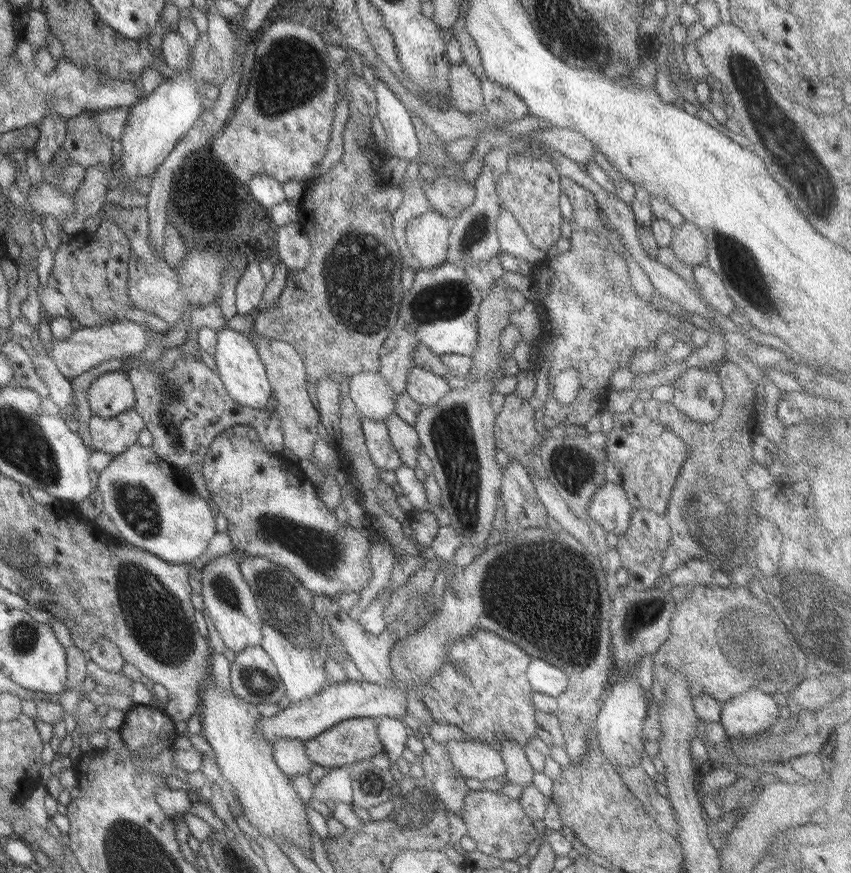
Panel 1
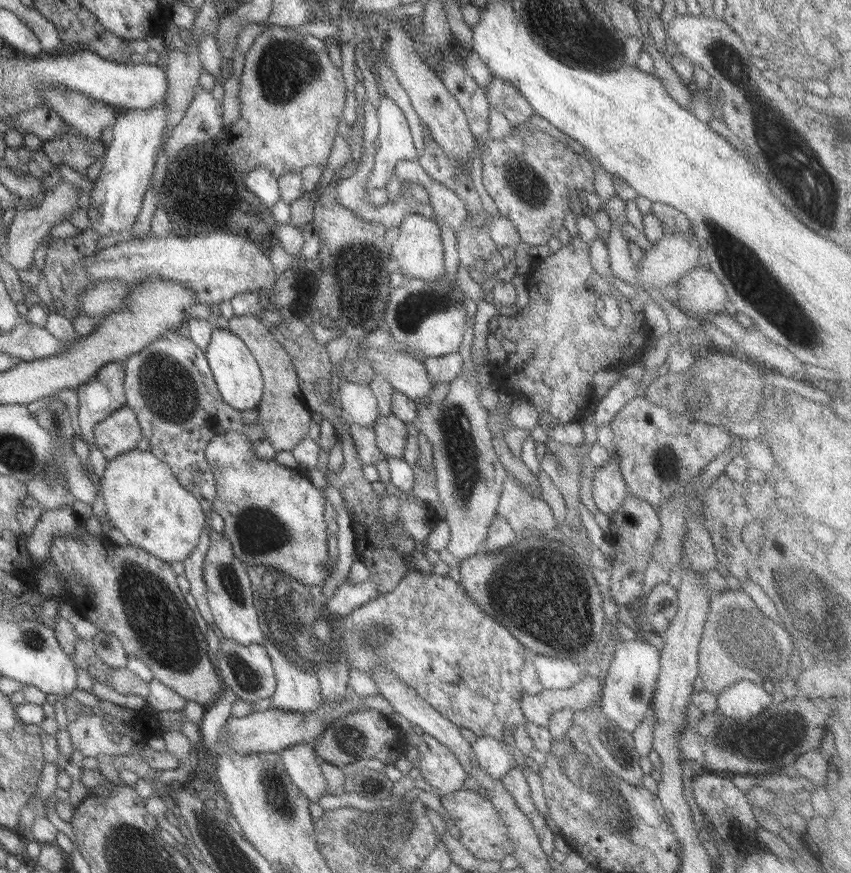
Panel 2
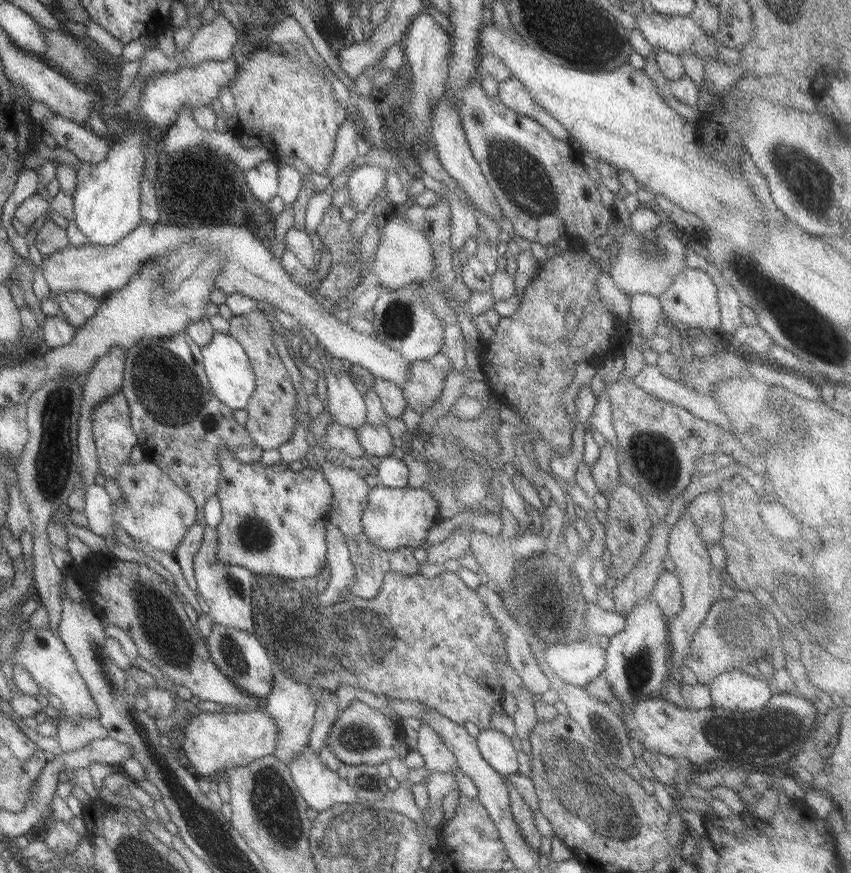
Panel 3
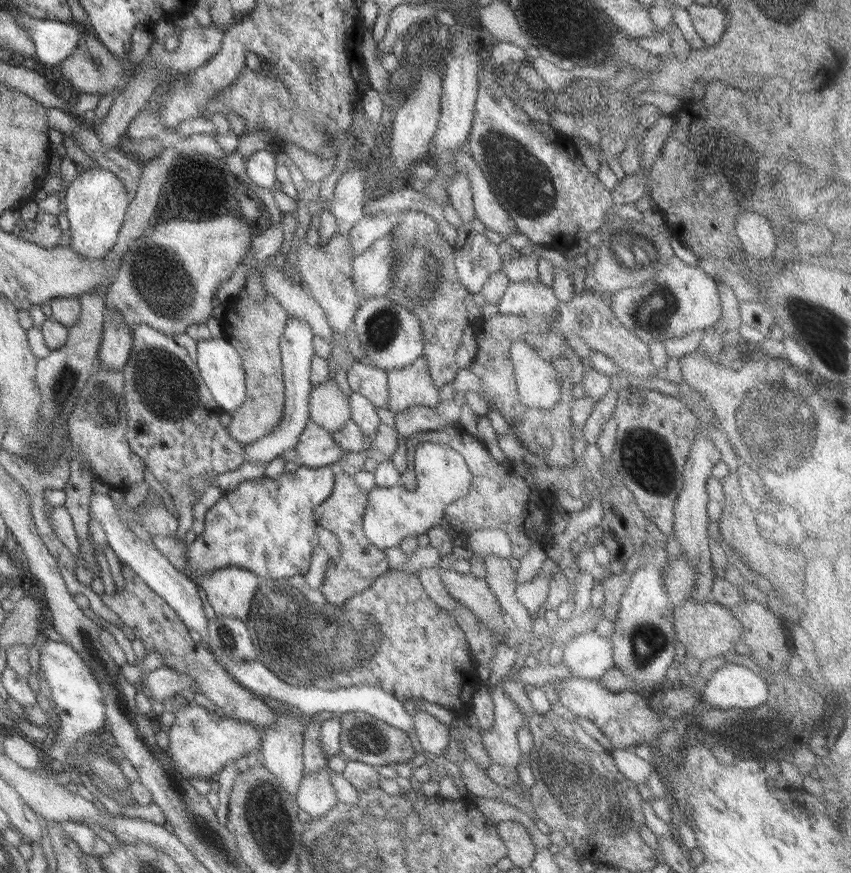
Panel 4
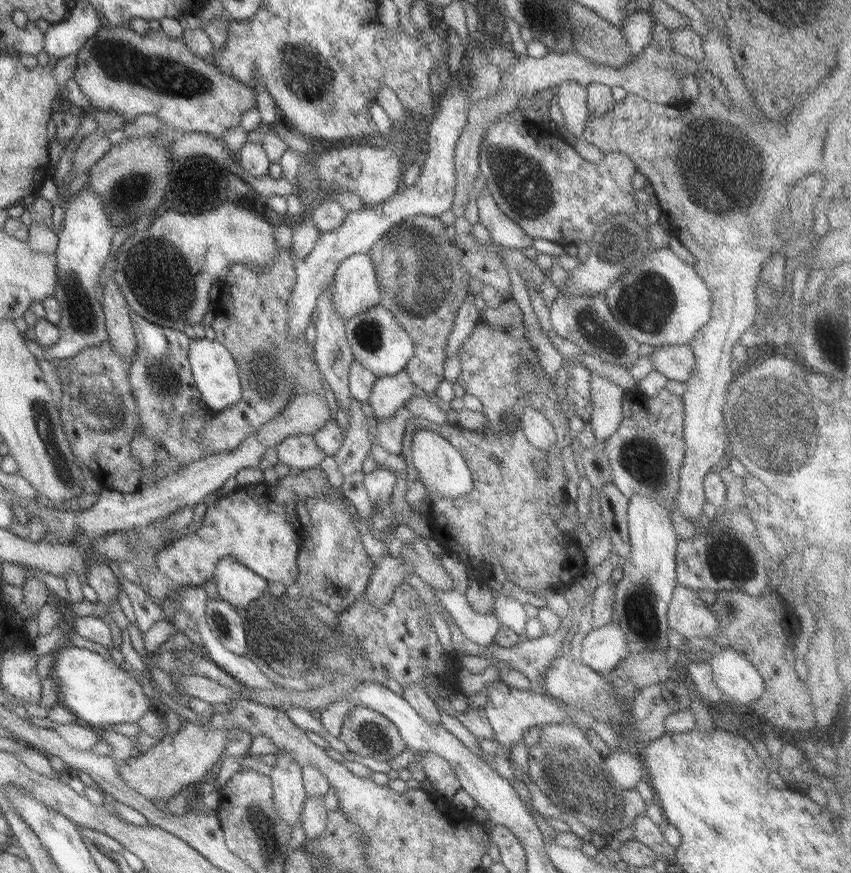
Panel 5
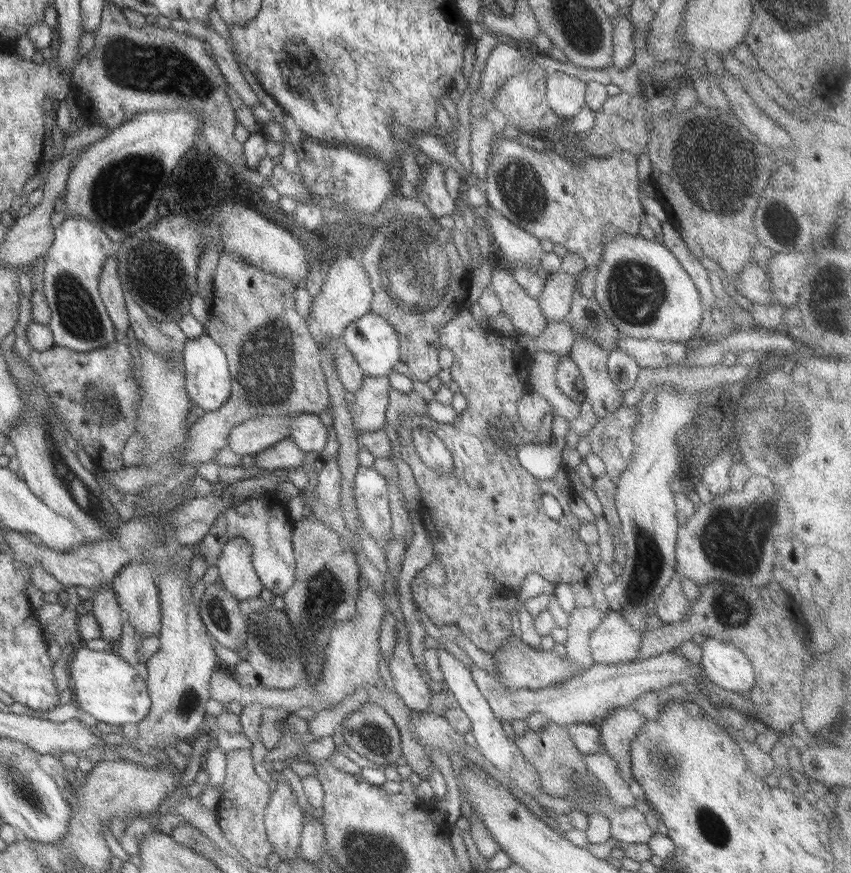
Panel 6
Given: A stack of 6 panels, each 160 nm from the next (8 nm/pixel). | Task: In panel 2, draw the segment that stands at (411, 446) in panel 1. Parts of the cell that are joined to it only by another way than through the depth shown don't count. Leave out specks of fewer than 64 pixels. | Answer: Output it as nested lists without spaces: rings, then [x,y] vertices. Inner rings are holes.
[[[378,416],[371,426],[375,435],[376,447],[388,458],[401,459],[405,438],[408,435],[405,425],[395,416]]]

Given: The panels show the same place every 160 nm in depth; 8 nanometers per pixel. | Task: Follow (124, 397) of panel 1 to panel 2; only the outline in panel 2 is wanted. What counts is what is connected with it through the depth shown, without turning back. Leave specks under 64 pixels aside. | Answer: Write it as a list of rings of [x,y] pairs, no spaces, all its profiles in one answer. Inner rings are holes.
[[[122,362],[107,363],[74,389],[77,398],[77,425],[81,440],[92,443],[93,425],[113,411],[124,407],[124,366]]]

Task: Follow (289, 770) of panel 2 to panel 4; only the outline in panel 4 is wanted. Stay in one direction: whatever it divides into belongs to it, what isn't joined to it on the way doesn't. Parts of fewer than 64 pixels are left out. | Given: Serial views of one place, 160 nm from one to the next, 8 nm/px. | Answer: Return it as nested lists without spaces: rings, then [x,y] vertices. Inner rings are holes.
[[[321,768],[313,774],[303,774],[297,786],[295,804],[311,819],[319,818],[339,802],[334,795],[327,772],[327,768]]]

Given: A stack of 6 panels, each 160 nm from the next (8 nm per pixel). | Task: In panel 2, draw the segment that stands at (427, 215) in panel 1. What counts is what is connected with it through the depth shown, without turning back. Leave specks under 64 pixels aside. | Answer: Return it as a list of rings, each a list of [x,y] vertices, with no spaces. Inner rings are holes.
[[[411,211],[403,217],[398,230],[397,239],[390,245],[389,256],[395,263],[396,271],[407,279],[415,278],[423,282],[437,282],[443,278],[445,272],[438,224]]]

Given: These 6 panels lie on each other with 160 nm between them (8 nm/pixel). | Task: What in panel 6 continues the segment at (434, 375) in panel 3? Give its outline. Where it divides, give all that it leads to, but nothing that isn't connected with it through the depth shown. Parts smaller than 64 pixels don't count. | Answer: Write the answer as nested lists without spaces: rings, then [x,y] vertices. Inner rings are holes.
[[[387,375],[364,377],[361,386],[353,392],[354,404],[349,405],[355,432],[381,429],[385,423],[390,389]]]

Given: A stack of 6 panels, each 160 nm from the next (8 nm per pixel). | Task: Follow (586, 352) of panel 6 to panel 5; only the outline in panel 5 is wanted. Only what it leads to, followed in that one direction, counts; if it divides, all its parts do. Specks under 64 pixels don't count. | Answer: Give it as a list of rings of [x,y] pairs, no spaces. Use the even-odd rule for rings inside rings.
[[[594,373],[589,381],[589,388],[592,408],[587,425],[599,444],[605,442],[621,423],[621,401],[624,400],[624,390]]]

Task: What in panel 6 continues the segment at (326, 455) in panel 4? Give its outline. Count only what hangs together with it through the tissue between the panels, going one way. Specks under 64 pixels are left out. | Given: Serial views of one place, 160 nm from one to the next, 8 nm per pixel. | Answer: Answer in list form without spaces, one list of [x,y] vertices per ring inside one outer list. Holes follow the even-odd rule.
[[[281,439],[253,457],[253,465],[266,471],[283,468],[297,469],[303,462],[304,452],[300,451],[293,441]]]

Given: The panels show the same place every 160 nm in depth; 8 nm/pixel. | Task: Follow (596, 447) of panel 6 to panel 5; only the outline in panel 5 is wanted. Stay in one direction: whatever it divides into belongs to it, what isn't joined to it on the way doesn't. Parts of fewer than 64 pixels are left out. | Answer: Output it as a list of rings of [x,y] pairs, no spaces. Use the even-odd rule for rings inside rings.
[[[636,388],[624,390],[621,413],[621,423],[615,432],[605,442],[597,444],[608,458],[612,470],[610,482],[626,499],[644,493],[660,498],[660,505],[670,516],[676,509],[673,498],[685,452],[682,399],[665,388],[651,398],[639,394]]]

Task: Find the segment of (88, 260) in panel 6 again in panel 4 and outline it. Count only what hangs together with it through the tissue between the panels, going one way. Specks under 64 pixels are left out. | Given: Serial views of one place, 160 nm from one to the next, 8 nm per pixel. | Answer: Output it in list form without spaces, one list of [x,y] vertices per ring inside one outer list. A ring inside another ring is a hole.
[[[91,167],[77,171],[75,178],[60,193],[65,204],[65,212],[62,213],[67,217],[67,232],[71,235],[69,248],[85,260],[101,260],[116,243],[116,236],[122,227],[130,201],[121,179],[110,170]]]

